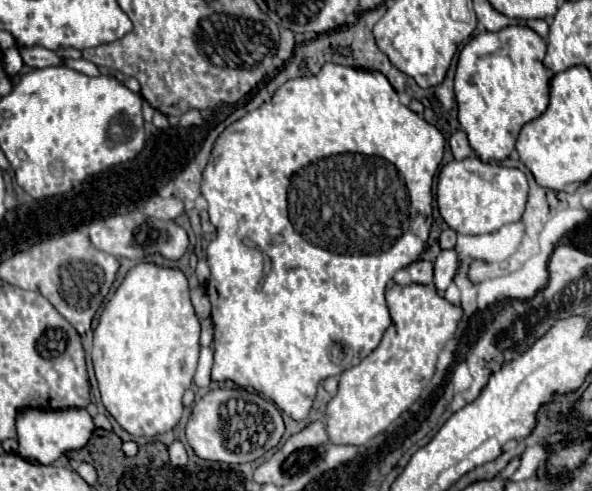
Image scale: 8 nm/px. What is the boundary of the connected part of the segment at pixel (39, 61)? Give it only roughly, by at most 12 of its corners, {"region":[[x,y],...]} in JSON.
{"region":[[44,47],[20,49],[28,67],[64,65],[64,57]]}

